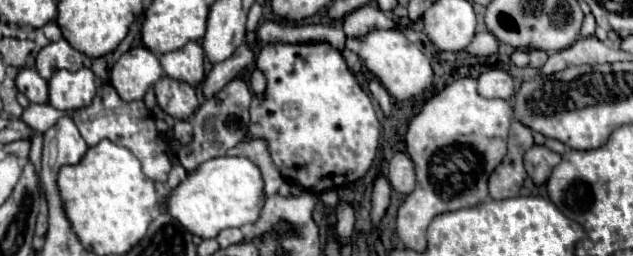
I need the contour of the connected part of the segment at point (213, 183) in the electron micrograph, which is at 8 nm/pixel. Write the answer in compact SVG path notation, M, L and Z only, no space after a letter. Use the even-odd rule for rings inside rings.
M214 157L202 163L194 173L188 173L176 189L170 191L168 213L176 217L190 233L210 239L228 227L254 223L266 202L264 179L260 167L248 157ZM230 217L234 217L230 221Z

